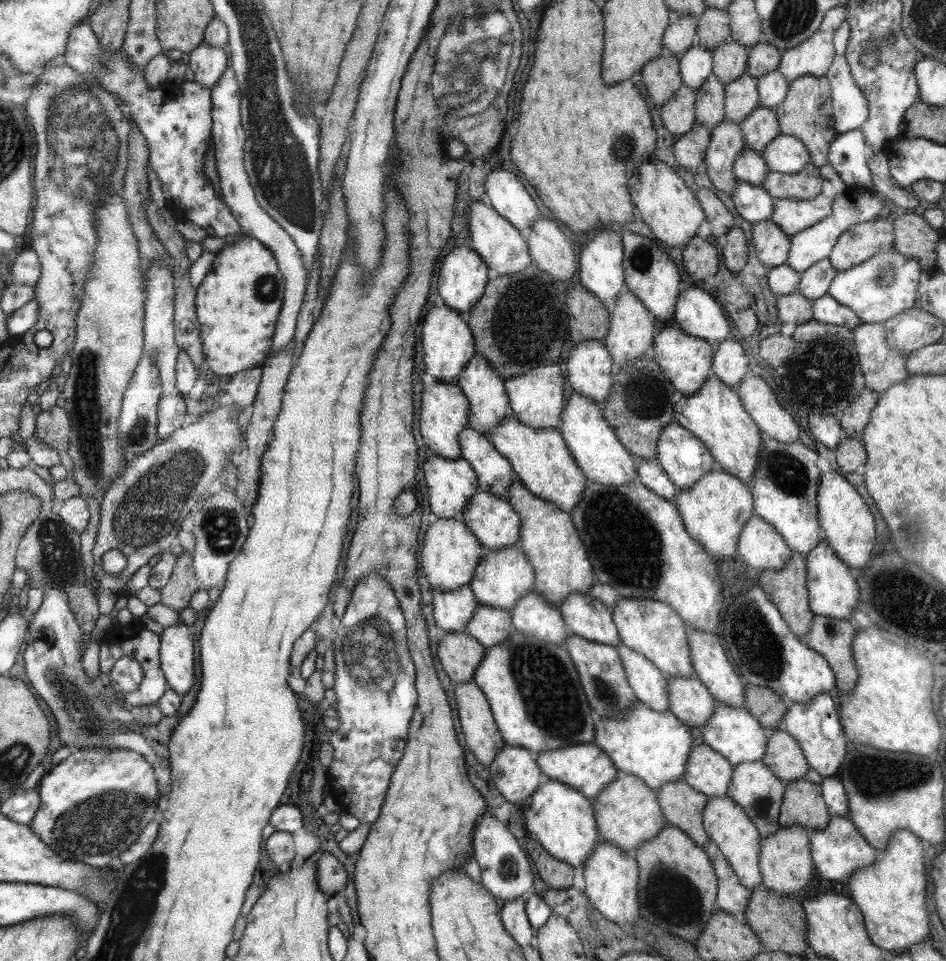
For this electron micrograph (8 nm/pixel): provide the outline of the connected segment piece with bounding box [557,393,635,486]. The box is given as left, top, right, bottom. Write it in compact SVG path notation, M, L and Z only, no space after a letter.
M572 393L560 414L560 427L563 442L570 450L575 462L582 469L587 481L602 486L622 486L635 479L635 466L627 454L627 449L618 441L617 435L602 418L601 405L586 396Z

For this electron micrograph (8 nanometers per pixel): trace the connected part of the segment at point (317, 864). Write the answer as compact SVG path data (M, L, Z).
M329 853L314 856L314 868L319 890L332 897L343 889L347 882L343 866Z

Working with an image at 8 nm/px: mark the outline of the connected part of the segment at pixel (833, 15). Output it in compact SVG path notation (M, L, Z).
M842 6L831 9L806 41L781 53L778 71L787 82L803 75L825 76L833 60L833 33L843 21L846 21L846 12Z

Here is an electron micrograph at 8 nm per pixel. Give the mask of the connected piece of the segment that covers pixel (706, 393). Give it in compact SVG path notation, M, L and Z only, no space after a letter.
M711 374L696 394L680 397L675 401L674 408L676 424L702 440L719 469L735 475L747 486L751 484L755 467L759 464L762 435L734 389Z

